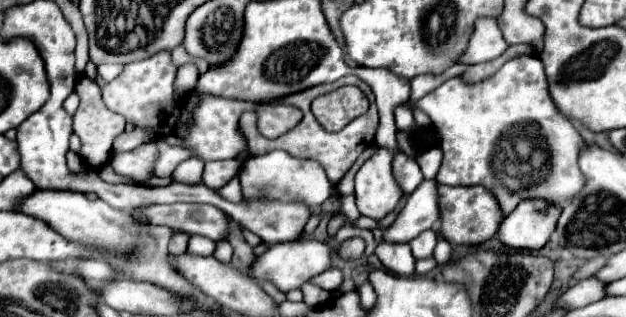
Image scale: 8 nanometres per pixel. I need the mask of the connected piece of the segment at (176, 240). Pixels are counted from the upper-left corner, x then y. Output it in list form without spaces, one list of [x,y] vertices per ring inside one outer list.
[[[176,233],[176,235],[170,239],[170,245],[168,245],[168,253],[170,253],[172,257],[176,257],[176,255],[182,255],[182,253],[186,251],[188,239],[190,239],[190,235],[186,235],[186,233]]]

